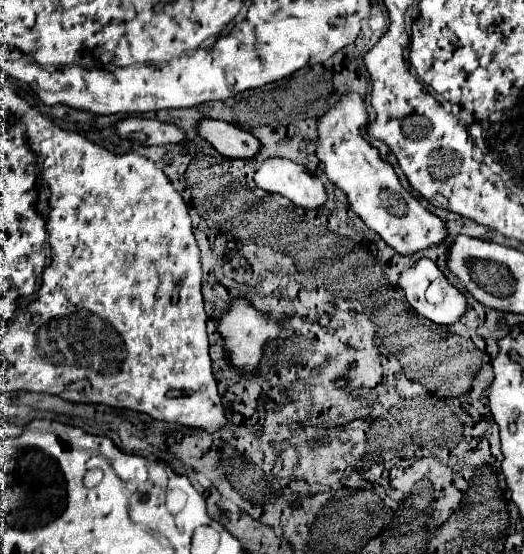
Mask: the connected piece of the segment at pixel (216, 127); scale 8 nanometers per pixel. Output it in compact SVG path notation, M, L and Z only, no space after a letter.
M203 120L199 124L199 132L227 158L253 158L261 150L261 142L257 140L257 136L229 122Z

